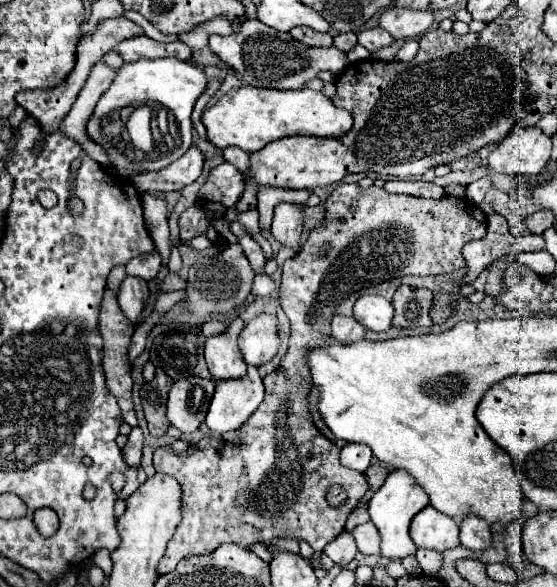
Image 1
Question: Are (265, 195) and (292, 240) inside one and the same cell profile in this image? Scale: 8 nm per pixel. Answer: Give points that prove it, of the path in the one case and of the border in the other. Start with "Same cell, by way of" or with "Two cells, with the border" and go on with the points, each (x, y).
Two cells, with the border (270, 228), (271, 221), (273, 218), (273, 211), (274, 208), (277, 206), (277, 203), (291, 202), (300, 203), (304, 205)

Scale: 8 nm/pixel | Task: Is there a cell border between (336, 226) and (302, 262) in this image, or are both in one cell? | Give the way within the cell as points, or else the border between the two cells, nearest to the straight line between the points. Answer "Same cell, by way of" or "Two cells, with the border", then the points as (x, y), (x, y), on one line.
Same cell, by way of (314, 240)

